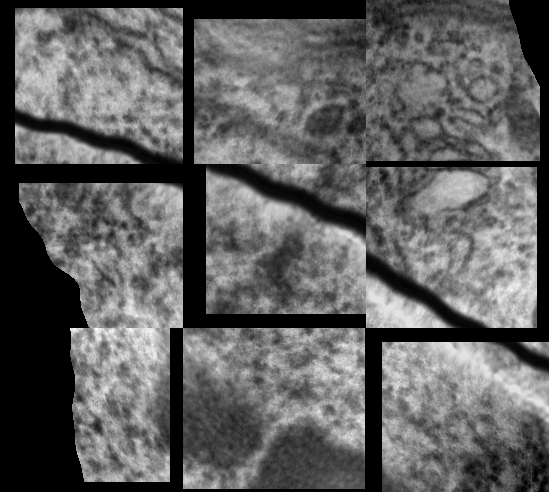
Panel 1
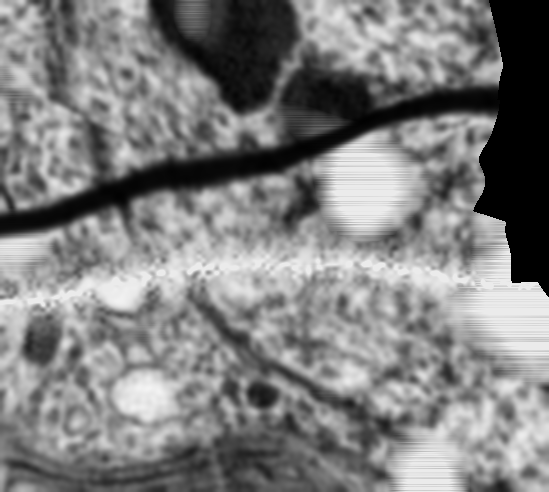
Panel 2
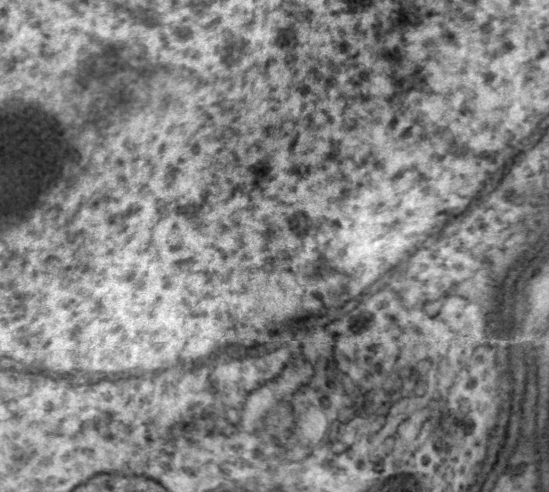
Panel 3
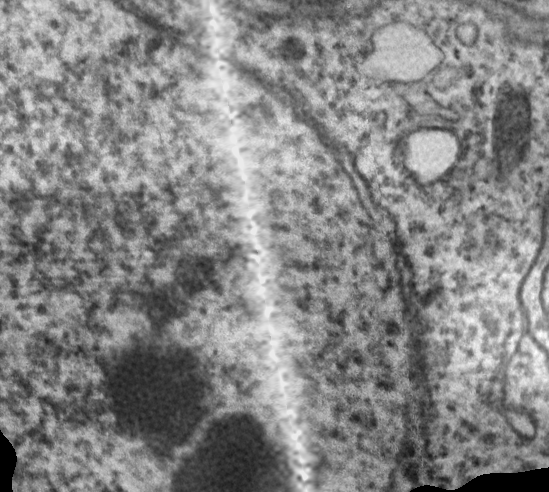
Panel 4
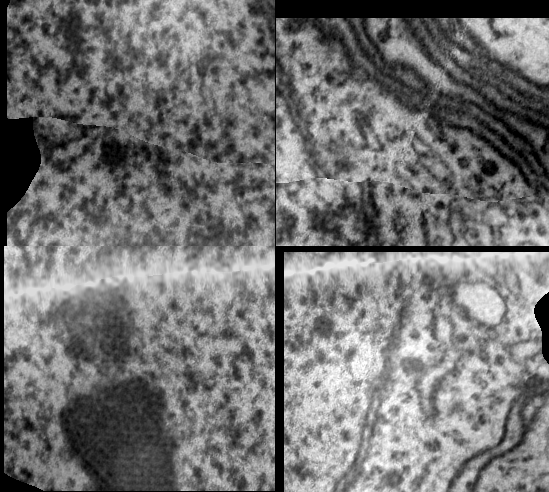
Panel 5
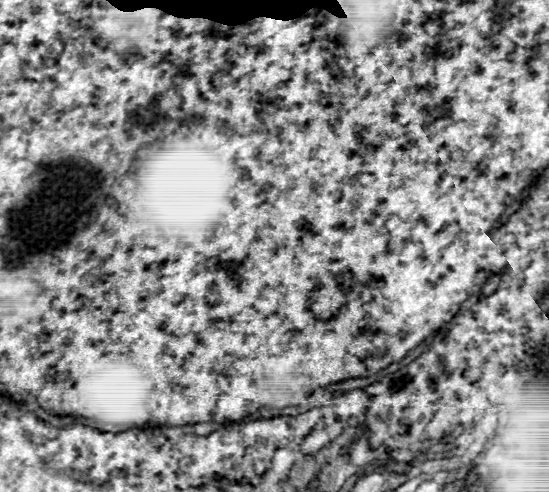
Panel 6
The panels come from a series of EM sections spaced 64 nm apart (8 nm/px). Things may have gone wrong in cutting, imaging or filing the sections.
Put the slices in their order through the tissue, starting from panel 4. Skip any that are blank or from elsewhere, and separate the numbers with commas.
4, 2, 1, 5, 3, 6

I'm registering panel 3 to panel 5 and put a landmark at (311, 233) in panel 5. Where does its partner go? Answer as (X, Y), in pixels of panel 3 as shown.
(309, 254)

